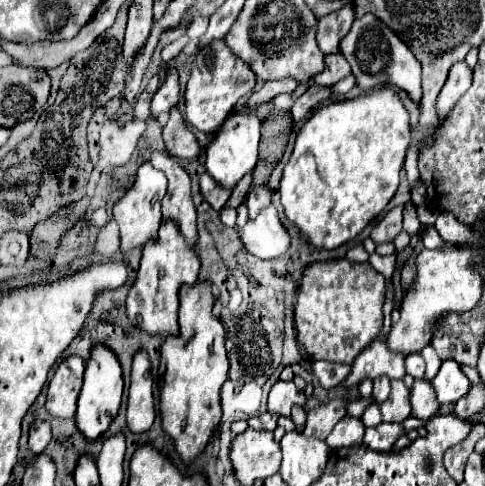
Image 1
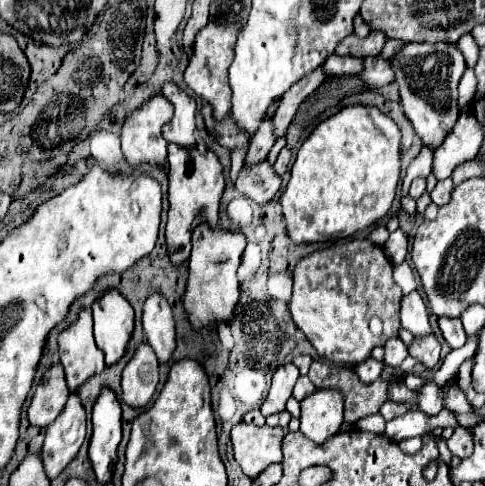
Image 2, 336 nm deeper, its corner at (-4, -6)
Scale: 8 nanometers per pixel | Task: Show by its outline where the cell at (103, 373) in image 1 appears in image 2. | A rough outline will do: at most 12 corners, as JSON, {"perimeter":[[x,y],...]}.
{"perimeter":[[120,292],[92,304],[106,366],[126,354],[134,310]]}

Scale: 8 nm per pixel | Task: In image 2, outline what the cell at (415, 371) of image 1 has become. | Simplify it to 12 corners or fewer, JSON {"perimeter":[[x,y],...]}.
{"perimeter":[[440,318],[442,338],[452,350],[466,342],[460,320]]}

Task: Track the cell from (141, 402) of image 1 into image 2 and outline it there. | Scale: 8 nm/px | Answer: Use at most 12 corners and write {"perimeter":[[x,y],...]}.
{"perimeter":[[152,294],[144,304],[144,338],[166,364],[174,352],[170,304]]}

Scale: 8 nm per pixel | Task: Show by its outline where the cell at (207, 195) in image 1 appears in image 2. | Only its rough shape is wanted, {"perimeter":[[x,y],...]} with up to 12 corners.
{"perimeter":[[272,120],[256,132],[244,158],[244,166],[266,160],[274,146]]}

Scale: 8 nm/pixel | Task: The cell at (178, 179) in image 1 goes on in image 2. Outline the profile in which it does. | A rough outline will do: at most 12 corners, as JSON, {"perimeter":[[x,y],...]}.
{"perimeter":[[174,84],[162,92],[174,120],[162,130],[168,144],[194,148],[196,102]]}

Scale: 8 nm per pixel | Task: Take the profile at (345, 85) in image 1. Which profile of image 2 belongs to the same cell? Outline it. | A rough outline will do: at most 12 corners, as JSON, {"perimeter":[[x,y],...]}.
{"perimeter":[[388,39],[380,53],[390,58],[407,42]]}

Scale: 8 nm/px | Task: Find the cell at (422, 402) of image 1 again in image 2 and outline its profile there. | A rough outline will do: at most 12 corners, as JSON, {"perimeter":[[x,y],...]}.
{"perimeter":[[432,334],[414,340],[408,352],[426,370],[438,366],[440,344]]}

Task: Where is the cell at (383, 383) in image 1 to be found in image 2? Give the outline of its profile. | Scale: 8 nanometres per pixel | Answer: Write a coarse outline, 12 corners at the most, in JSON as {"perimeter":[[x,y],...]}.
{"perimeter":[[400,338],[388,340],[384,364],[398,368],[408,356]]}

